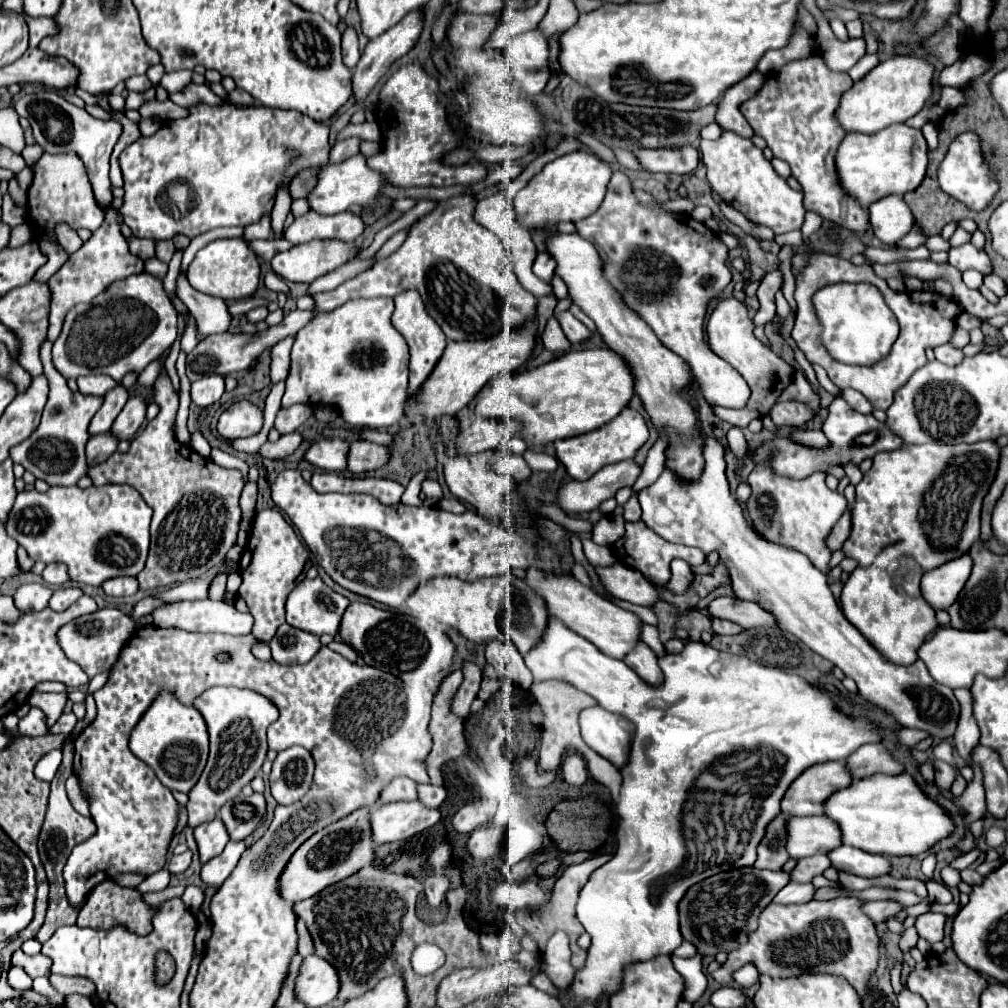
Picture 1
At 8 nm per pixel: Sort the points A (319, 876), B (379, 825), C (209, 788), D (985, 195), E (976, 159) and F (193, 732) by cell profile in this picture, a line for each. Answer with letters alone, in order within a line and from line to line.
A
B
C
D E
F

